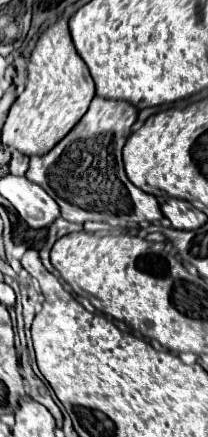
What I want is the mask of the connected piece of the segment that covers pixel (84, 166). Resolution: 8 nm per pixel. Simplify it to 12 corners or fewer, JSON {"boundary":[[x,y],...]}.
{"boundary":[[94,96],[26,178],[68,222],[154,222],[124,172],[138,108]]}

